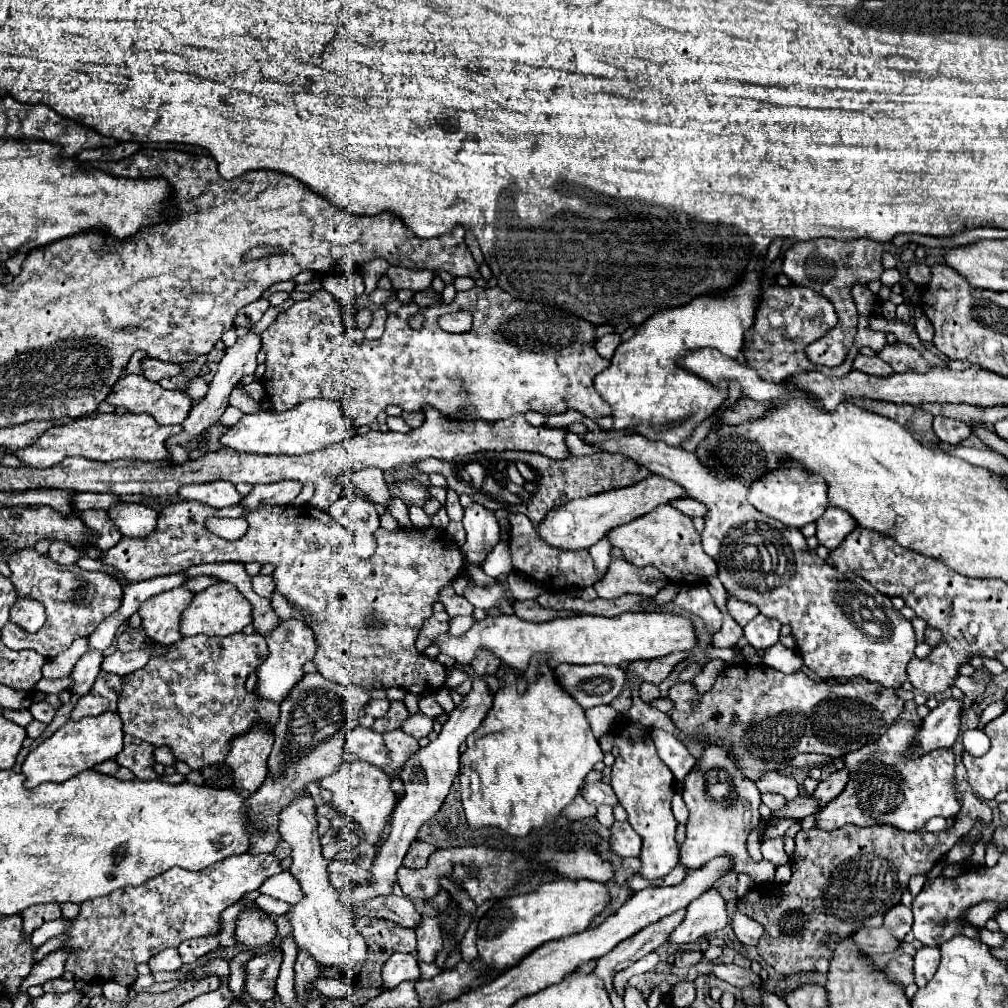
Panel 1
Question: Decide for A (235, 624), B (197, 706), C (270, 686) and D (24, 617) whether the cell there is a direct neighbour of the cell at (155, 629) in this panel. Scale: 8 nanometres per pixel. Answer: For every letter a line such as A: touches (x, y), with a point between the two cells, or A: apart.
A: touches (183, 613)
B: touches (174, 642)
C: apart
D: apart

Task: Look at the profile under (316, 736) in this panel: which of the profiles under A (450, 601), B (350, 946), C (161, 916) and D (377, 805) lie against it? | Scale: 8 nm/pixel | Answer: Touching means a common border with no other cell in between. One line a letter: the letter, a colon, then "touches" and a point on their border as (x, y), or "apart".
A: apart
B: touches (281, 809)
C: touches (262, 852)
D: touches (331, 773)

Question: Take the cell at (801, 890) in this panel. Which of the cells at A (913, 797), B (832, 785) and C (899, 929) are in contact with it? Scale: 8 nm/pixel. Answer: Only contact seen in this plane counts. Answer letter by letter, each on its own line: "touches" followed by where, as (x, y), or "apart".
A: touches (868, 826)
B: apart
C: touches (887, 911)

